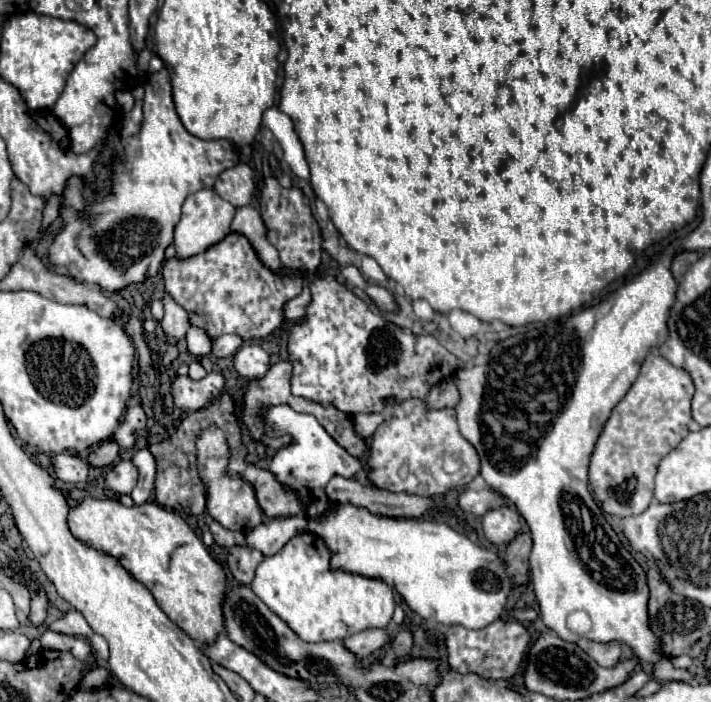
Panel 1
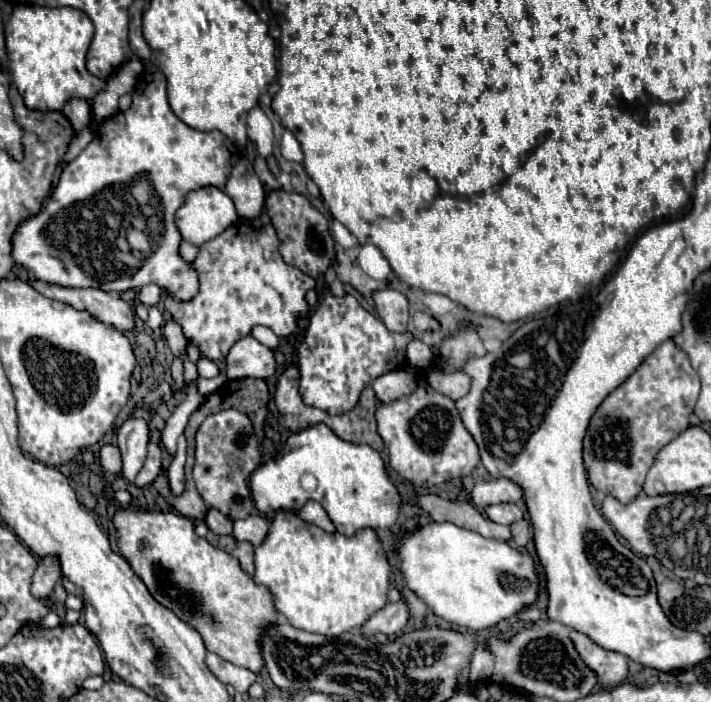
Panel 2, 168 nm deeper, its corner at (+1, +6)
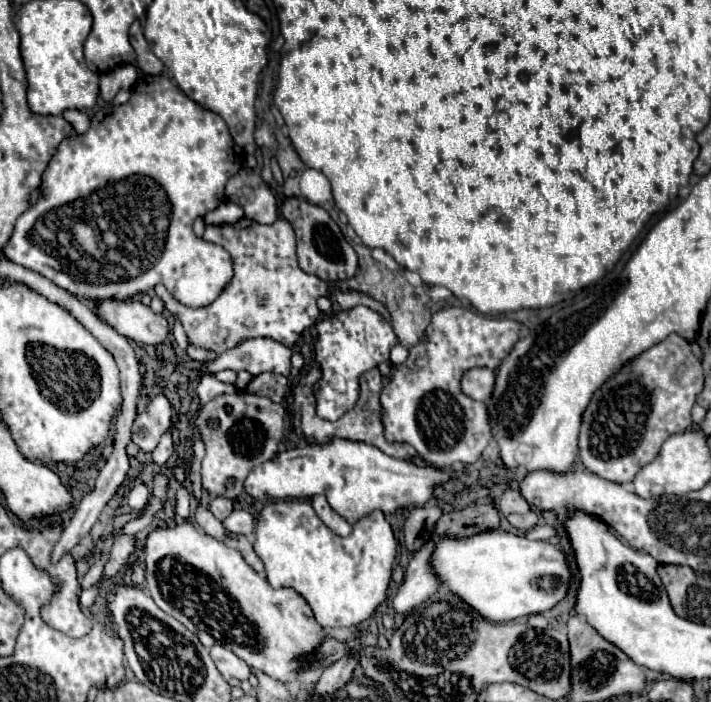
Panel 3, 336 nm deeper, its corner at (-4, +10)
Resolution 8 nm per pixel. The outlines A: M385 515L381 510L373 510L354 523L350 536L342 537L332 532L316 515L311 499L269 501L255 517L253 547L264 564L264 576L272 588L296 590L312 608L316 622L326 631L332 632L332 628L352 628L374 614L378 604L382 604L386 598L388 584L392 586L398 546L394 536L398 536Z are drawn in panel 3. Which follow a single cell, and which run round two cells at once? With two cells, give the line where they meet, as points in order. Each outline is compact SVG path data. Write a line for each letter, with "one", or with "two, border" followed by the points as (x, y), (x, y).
A: one

